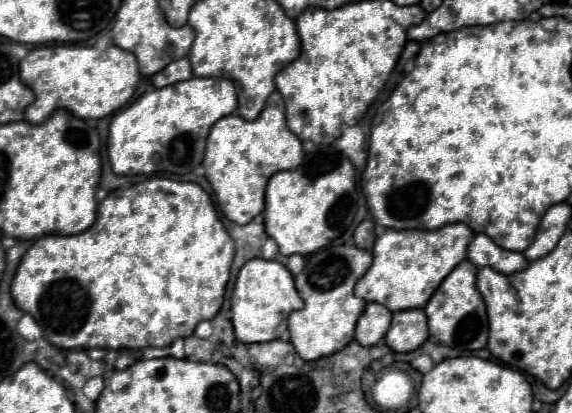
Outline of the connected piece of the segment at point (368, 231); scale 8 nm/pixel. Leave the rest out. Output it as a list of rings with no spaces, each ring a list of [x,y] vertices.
[[[372,220],[360,222],[358,228],[356,228],[356,232],[354,232],[356,246],[358,248],[364,248],[364,250],[372,250],[374,240],[376,240],[376,224]]]

